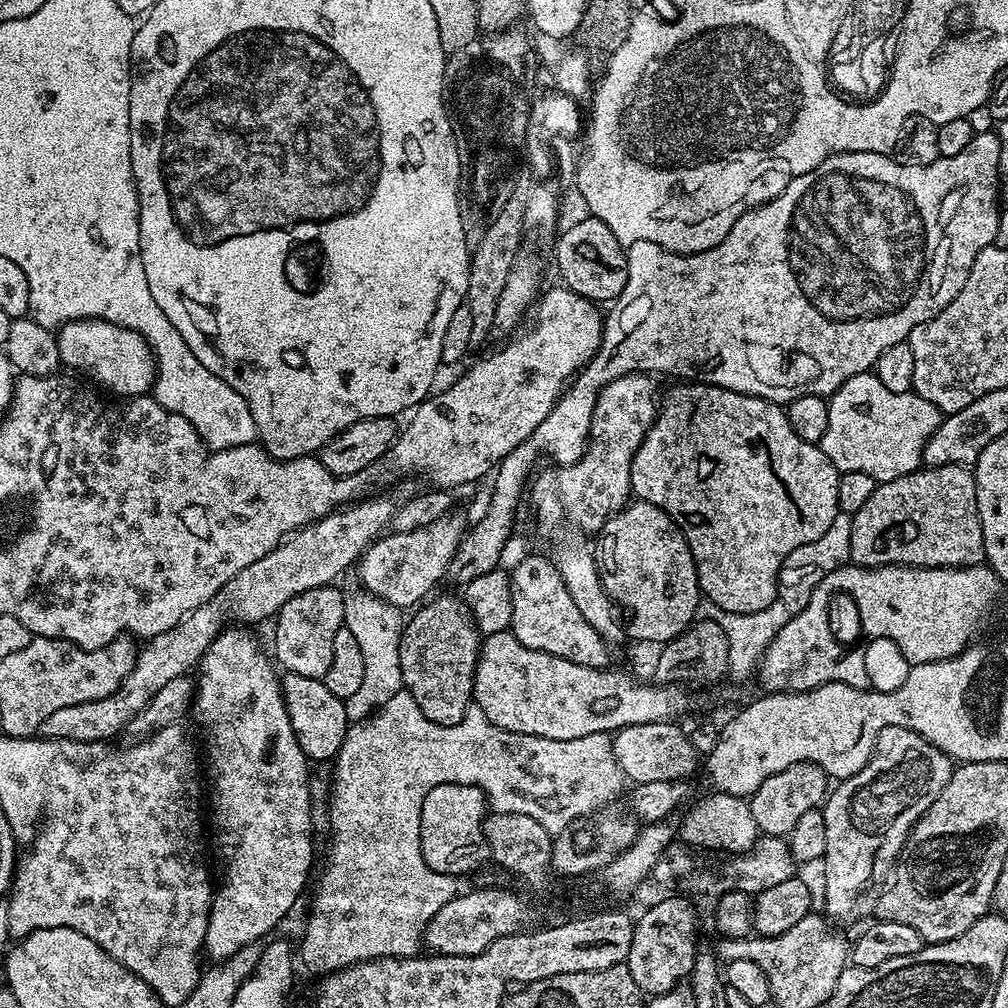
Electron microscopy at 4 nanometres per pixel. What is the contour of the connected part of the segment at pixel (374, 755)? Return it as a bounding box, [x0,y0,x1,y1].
[298,690,626,964]

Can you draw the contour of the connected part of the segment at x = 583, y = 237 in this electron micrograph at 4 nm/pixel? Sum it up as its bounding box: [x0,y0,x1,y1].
[556,218,628,302]

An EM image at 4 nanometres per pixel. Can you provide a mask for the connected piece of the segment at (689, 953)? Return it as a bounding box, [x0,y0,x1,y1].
[627,894,698,997]

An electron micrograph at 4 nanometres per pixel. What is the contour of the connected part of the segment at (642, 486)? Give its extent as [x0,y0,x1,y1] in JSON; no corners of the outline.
[630,382,840,616]

